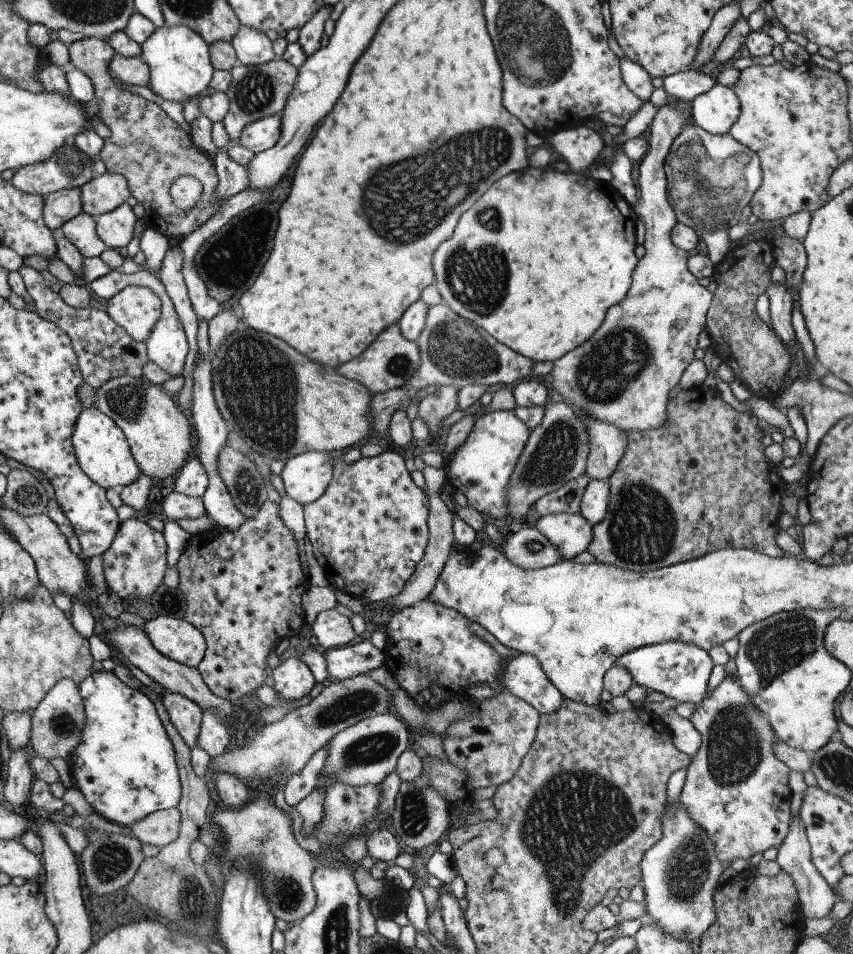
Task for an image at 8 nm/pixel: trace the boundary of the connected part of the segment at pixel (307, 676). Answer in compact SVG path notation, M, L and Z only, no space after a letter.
M289 656L270 674L273 690L285 701L299 700L302 696L313 694L318 688L309 668L297 657Z

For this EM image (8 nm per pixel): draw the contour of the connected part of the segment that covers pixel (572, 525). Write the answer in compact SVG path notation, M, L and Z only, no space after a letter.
M579 513L539 517L534 527L555 547L563 561L581 554L592 540L592 526Z

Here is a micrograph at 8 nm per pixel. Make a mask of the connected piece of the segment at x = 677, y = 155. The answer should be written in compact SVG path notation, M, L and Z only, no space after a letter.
M691 121L682 126L680 133L672 140L664 162L664 177L666 178L666 195L675 213L678 223L691 227L701 241L701 248L716 265L730 250L727 231L740 221L740 212L748 204L755 190L760 185L762 174L758 156L745 145L739 144L728 132L722 135L712 135Z

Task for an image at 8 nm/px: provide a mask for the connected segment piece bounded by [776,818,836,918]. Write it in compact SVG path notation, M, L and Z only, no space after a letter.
M788 822L788 831L782 845L777 848L776 862L780 871L788 874L796 890L797 904L804 917L826 917L829 909L834 905L836 898L832 888L825 882L824 876L817 870L810 857L810 848L800 822Z

